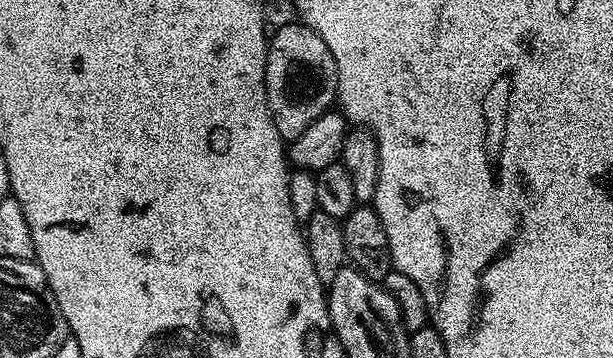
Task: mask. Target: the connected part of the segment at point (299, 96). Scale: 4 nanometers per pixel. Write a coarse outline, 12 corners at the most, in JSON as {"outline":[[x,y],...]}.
{"outline":[[298,21],[267,43],[267,107],[284,140],[332,109],[337,64]]}

